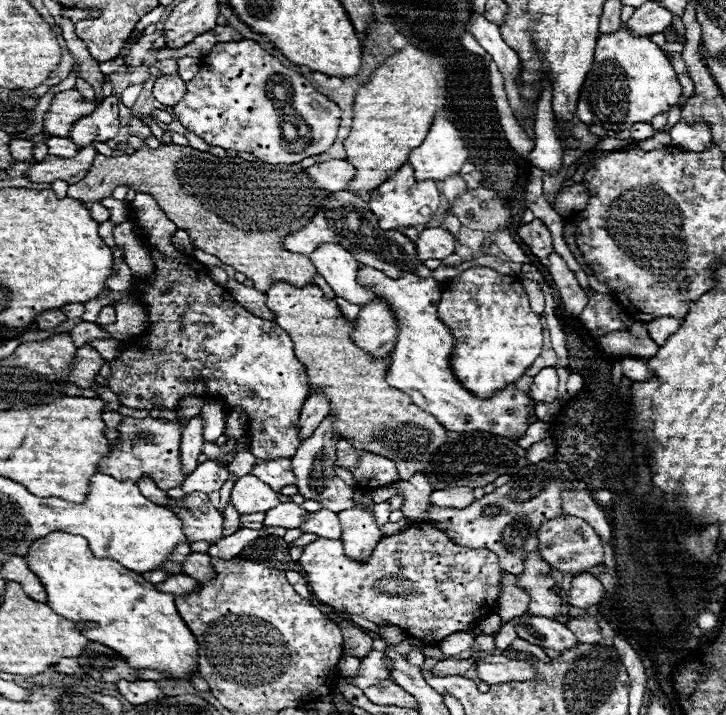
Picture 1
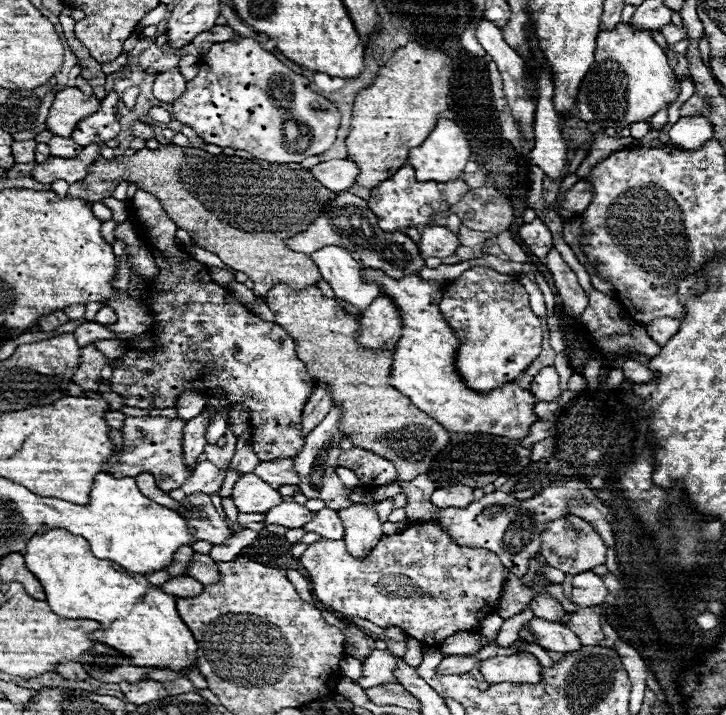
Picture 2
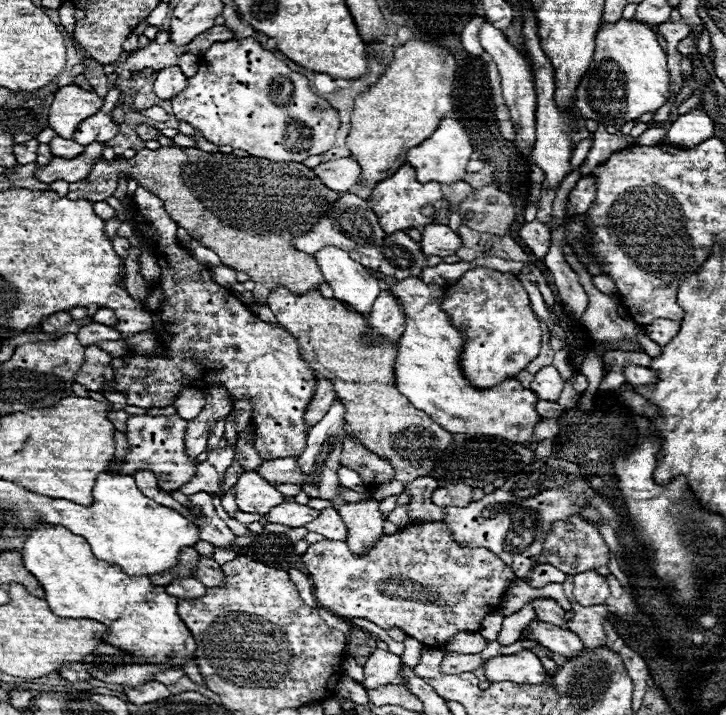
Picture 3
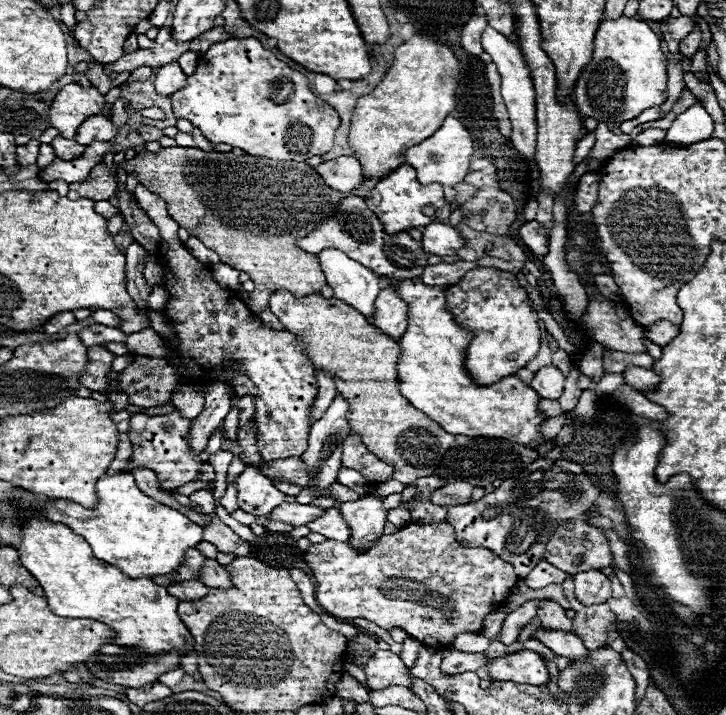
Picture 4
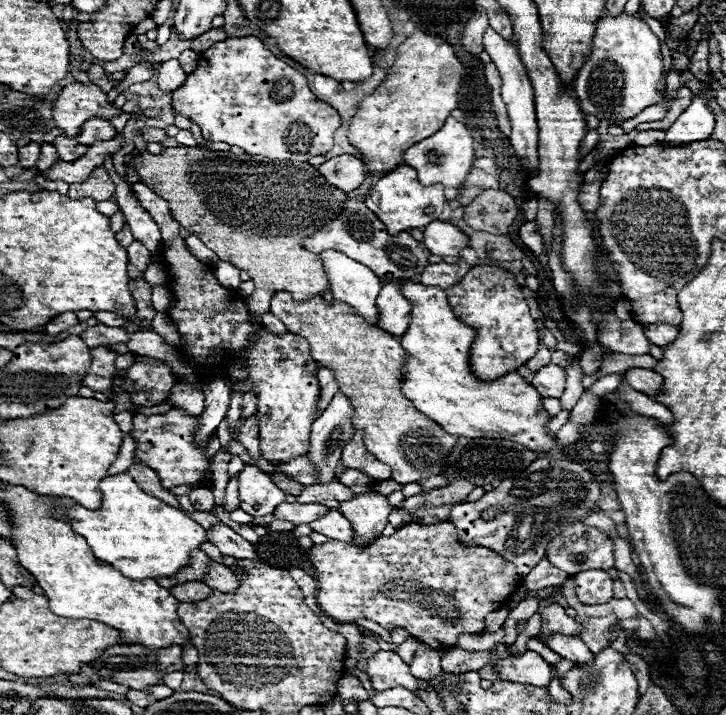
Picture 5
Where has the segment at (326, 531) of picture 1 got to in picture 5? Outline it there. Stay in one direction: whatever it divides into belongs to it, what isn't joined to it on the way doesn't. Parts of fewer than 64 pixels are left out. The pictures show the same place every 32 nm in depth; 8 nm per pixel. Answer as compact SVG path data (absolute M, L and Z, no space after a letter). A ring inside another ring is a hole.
M332 508L326 516L314 520L310 524L310 528L314 532L320 532L320 534L332 538L332 540L340 540L340 542L352 542L354 540L352 524L336 508Z

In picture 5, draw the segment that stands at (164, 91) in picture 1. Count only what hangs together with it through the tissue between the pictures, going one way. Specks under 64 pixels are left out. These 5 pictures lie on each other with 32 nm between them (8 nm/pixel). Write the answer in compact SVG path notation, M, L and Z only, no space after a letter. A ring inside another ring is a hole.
M176 58L172 60L166 60L158 66L158 76L156 76L156 82L158 82L158 88L160 90L166 90L166 92L174 92L176 88L180 88L186 80L186 72L182 70L182 66L178 64Z

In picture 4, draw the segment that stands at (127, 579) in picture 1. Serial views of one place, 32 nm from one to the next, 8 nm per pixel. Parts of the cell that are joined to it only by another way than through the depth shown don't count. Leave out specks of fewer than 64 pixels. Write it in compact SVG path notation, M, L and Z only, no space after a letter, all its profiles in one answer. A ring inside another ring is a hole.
M16 488L18 494L22 494L20 500L16 500L16 506L20 512L28 512L30 516L26 520L22 520L20 526L20 536L22 536L22 544L18 544L18 554L20 554L20 562L22 566L40 582L40 586L44 588L44 594L48 598L50 610L56 616L62 618L92 618L98 622L108 624L114 632L116 632L116 640L114 644L118 646L126 646L126 648L142 648L144 652L156 652L162 654L166 650L180 650L180 654L186 654L188 650L194 648L194 640L188 632L188 628L182 624L182 620L176 614L178 608L178 598L170 596L166 587L152 584L150 578L140 578L140 580L132 580L128 576L124 576L116 566L106 564L102 560L96 560L96 556L92 554L92 548L88 546L88 542L74 534L66 524L56 524L52 520L48 520L44 516L44 512L38 508L32 508L30 504L30 492L24 488Z

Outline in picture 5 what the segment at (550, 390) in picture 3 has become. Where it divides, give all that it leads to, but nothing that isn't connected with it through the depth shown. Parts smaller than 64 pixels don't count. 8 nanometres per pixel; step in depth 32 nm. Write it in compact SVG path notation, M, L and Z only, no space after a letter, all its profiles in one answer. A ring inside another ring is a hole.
M548 364L548 366L540 368L540 372L536 372L532 384L540 392L540 396L560 398L564 392L564 386L566 386L566 372L556 364Z

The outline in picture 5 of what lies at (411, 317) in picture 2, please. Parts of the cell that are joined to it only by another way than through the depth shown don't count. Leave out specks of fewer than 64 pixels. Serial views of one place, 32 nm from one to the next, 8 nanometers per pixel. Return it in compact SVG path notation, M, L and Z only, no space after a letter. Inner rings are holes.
M408 280L402 286L402 294L412 302L410 326L402 336L402 346L410 356L406 368L402 368L402 392L420 412L456 436L512 440L544 454L564 450L556 436L548 432L552 416L542 408L542 396L518 370L492 382L482 382L474 376L470 368L470 346L476 338L476 330L452 312L442 288Z

